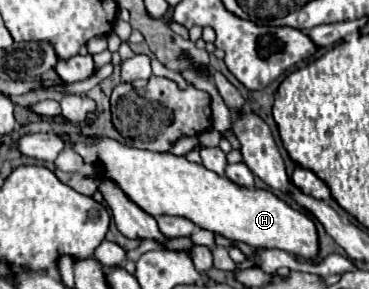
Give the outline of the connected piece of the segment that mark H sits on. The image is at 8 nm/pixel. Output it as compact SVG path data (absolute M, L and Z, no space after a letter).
M62 135L86 163L94 165L102 161L106 177L114 179L120 189L142 207L148 215L180 215L194 221L198 227L218 233L230 241L248 243L254 249L282 249L290 255L314 261L320 251L318 231L314 219L302 209L290 207L268 189L248 189L236 185L228 177L222 177L202 163L190 163L186 157L172 153L156 153L122 145L112 139L86 139L86 143L74 141Z

